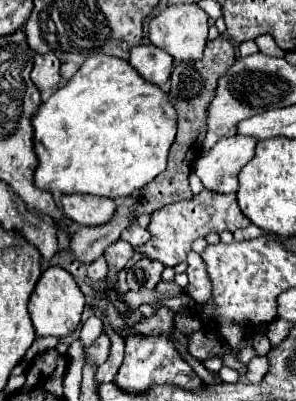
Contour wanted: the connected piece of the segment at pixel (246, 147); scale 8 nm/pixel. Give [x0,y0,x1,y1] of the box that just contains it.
[194,136,256,194]

